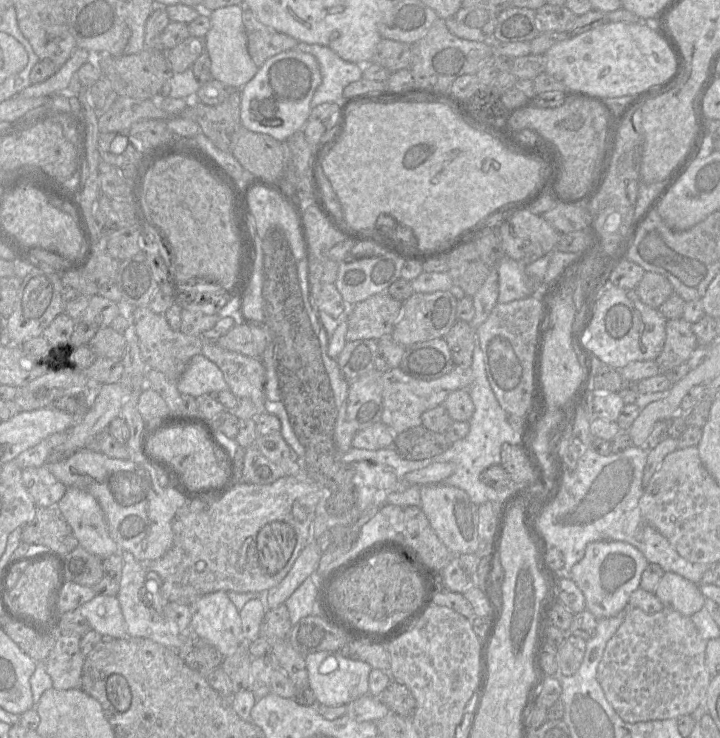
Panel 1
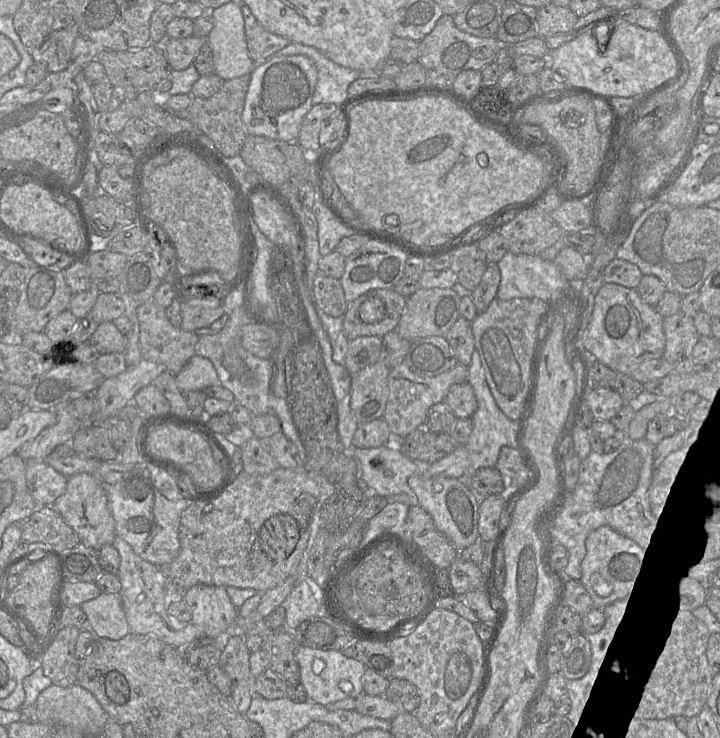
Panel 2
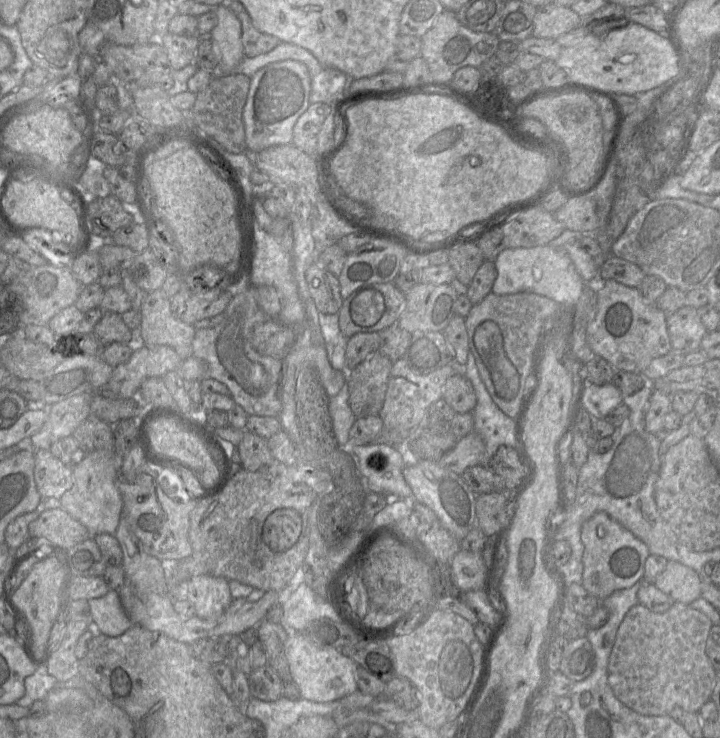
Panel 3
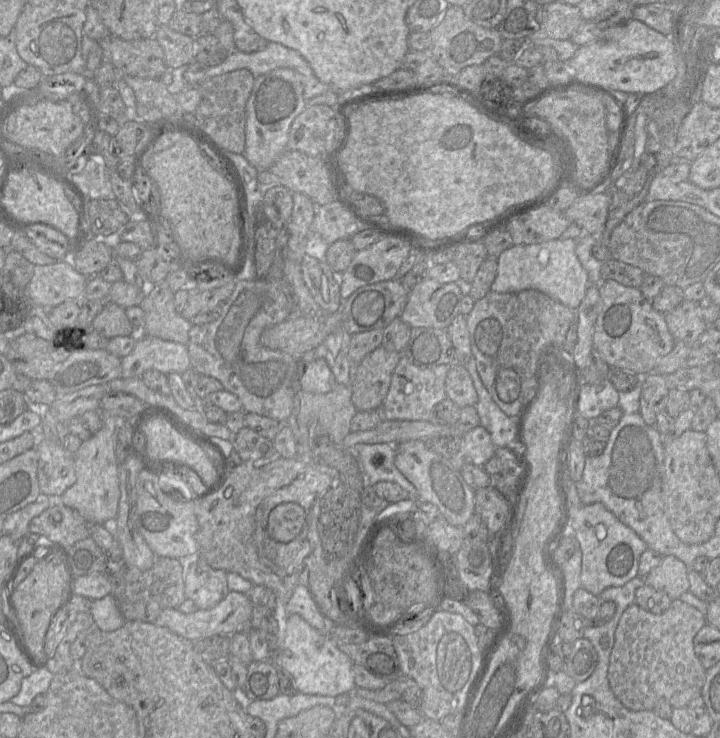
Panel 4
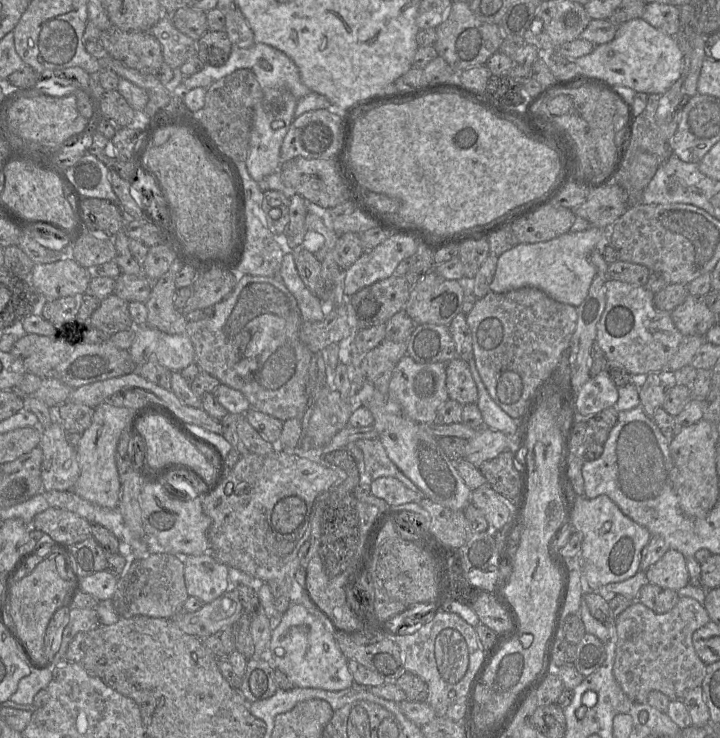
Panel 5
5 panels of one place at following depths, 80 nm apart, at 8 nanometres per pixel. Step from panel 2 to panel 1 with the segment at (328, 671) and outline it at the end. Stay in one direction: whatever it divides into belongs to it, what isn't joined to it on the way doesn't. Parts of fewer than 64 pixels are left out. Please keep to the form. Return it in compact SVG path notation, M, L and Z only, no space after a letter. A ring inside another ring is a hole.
M316 652L305 656L308 686L317 704L325 706L348 705L368 694L369 664L343 657L339 652Z

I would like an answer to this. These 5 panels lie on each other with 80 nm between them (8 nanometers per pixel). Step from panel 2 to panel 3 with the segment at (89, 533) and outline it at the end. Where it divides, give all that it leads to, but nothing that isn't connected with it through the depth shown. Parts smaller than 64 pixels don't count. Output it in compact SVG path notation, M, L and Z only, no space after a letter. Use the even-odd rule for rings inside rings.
M114 437L112 450L95 450L88 453L80 453L73 464L73 485L66 491L57 505L70 514L74 519L83 524L92 536L100 533L114 535L122 517L123 499L117 487L119 476L119 461L114 451Z

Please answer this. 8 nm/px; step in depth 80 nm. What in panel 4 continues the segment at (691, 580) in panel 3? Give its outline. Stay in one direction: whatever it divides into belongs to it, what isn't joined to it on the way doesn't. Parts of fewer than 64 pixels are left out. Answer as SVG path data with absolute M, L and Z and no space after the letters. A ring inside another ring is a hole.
M665 555L658 566L653 568L645 577L645 583L653 588L667 593L673 600L689 591L688 566L673 555Z

